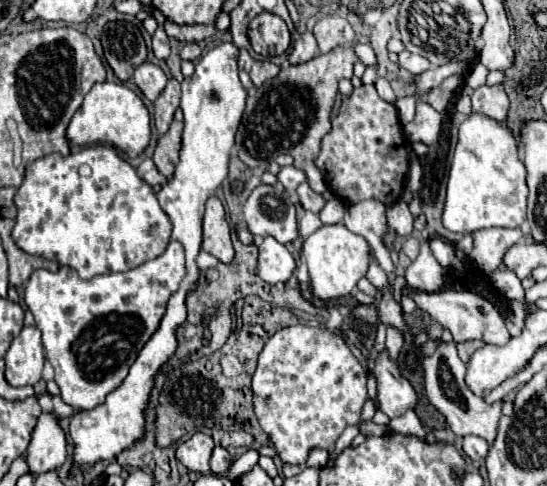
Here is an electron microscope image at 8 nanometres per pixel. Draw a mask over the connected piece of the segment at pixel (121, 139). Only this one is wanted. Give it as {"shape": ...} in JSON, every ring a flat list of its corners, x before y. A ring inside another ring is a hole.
{"shape":[[102,82,92,86,84,96,82,106,70,120,66,130,70,148,84,148,92,144,110,144,122,150,128,158,136,158,150,142,150,112,144,102,120,82]]}

